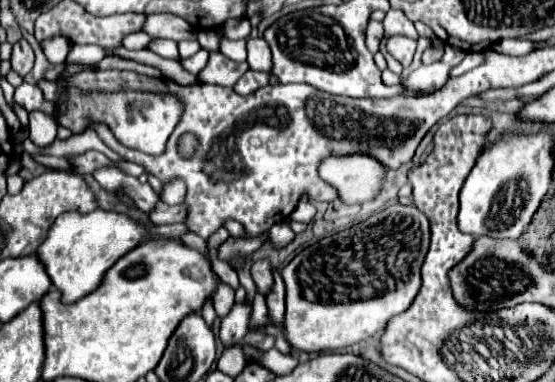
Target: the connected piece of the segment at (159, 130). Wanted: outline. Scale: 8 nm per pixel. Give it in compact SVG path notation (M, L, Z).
M79 88L63 90L63 100L57 102L57 122L63 128L69 128L73 134L81 134L93 124L105 124L113 136L125 144L127 148L146 150L154 156L161 155L171 132L179 124L183 116L183 102L175 94L157 94L157 92L141 92L141 90L91 90L83 92Z

